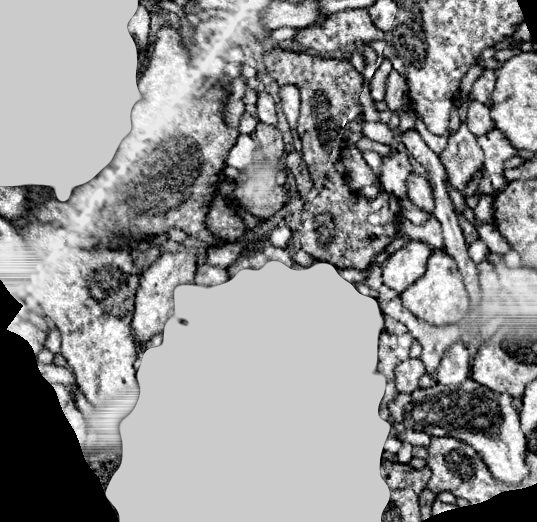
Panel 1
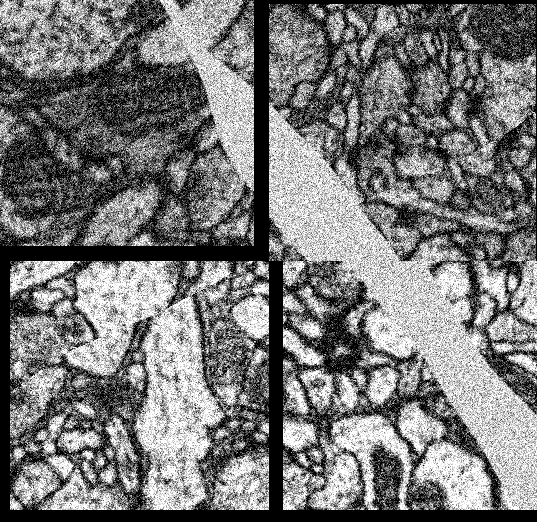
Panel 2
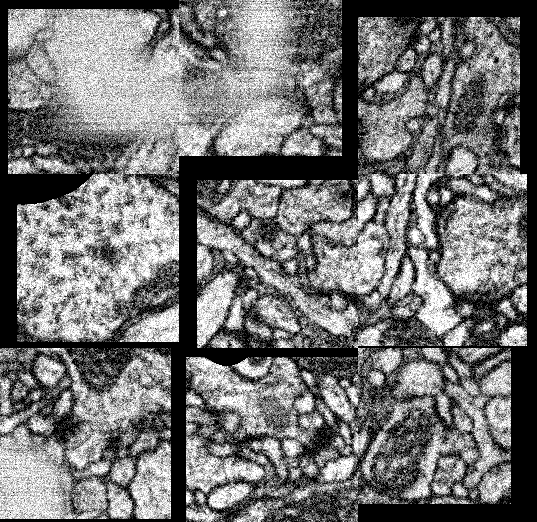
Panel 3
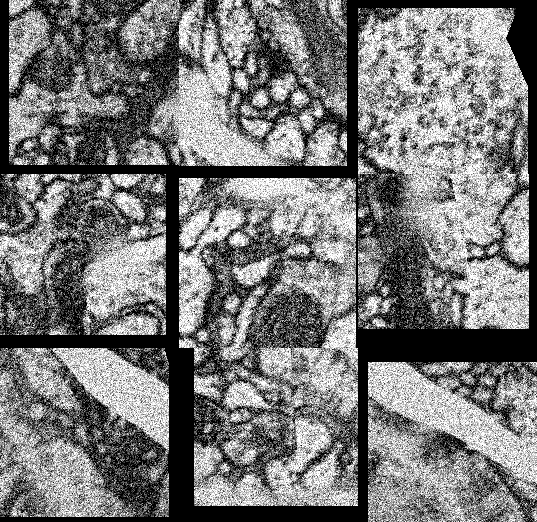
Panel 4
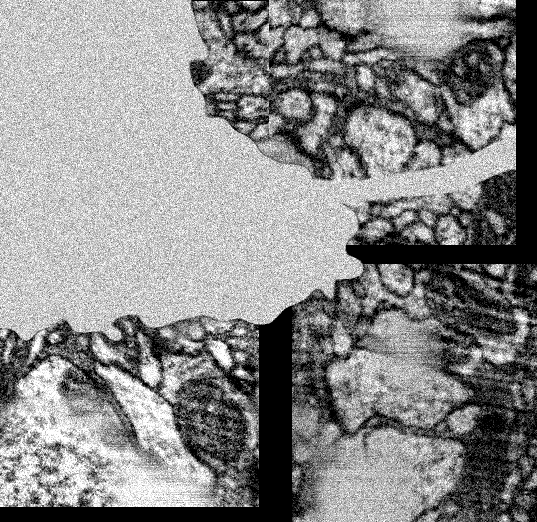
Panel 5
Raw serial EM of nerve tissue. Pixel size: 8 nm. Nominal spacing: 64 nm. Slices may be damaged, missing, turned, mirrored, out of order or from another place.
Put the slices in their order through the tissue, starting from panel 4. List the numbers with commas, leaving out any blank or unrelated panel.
4, 5, 1, 3, 2

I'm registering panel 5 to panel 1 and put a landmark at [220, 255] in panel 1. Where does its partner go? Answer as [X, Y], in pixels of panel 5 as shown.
[334, 424]

